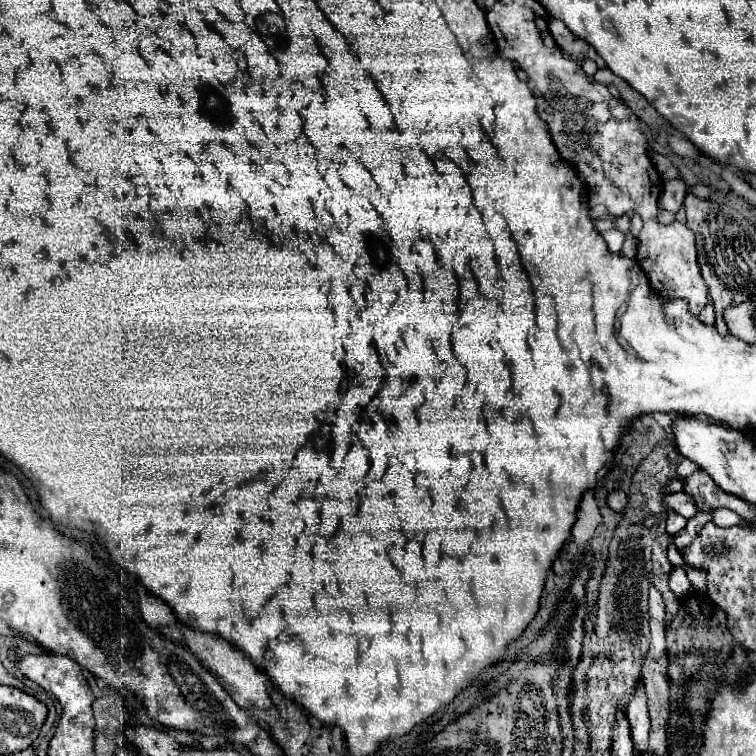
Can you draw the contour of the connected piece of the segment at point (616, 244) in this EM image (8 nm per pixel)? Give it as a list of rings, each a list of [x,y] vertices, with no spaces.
[[[604,228],[600,236],[606,240],[610,252],[620,252],[622,242],[624,242],[624,234],[622,234],[622,232],[618,232],[618,230],[614,230],[614,228]]]

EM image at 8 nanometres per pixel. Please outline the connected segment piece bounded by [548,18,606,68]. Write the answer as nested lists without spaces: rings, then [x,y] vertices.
[[[552,18],[550,24],[548,24],[548,28],[550,28],[550,32],[552,32],[556,44],[558,44],[568,56],[572,56],[574,60],[582,62],[584,58],[592,58],[592,60],[598,64],[598,68],[604,68],[604,66],[606,66],[604,60],[596,54],[596,50],[594,50],[588,42],[584,42],[582,38],[574,36],[574,34],[566,28],[566,24],[564,24],[562,20]]]

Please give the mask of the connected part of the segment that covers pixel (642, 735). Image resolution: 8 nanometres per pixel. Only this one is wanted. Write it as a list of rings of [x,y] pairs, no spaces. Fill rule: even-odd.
[[[638,680],[636,688],[632,688],[632,700],[626,708],[630,730],[632,730],[632,742],[634,742],[634,754],[648,752],[648,732],[650,732],[650,718],[646,708],[646,696],[644,696],[644,684]]]

